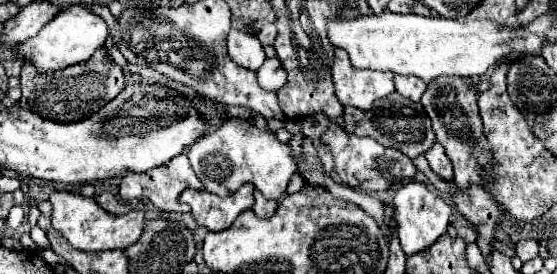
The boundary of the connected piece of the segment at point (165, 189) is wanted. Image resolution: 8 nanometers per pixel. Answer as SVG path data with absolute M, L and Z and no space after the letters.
M179 154L177 158L169 160L165 166L157 166L149 172L125 172L121 178L121 186L119 186L119 196L121 200L129 202L135 198L149 198L159 210L167 210L167 212L185 212L183 204L179 204L179 194L185 188L194 188L197 190L204 189L201 180L197 178L197 174L193 174L193 168L189 166L189 160L185 154Z

